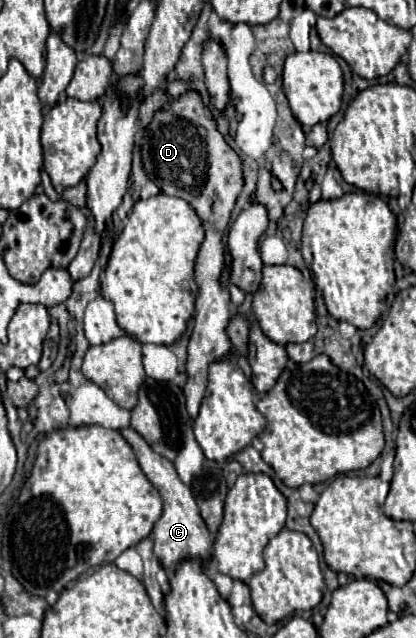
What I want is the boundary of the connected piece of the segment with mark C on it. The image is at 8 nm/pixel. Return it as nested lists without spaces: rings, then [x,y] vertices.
[[[127,426],[127,428],[121,428],[119,432],[123,434],[123,438],[133,448],[133,452],[135,452],[135,456],[139,460],[139,466],[145,472],[147,480],[159,490],[159,494],[163,498],[163,514],[153,526],[155,556],[161,560],[161,564],[165,568],[171,568],[171,570],[175,570],[177,564],[183,558],[201,558],[205,562],[207,556],[211,556],[213,546],[211,546],[211,540],[209,540],[209,530],[207,530],[207,526],[205,526],[205,522],[203,522],[203,518],[199,514],[199,508],[195,504],[193,494],[191,494],[191,488],[181,482],[181,478],[177,476],[177,472],[173,468],[173,464],[167,458],[163,458],[161,454],[151,450],[151,446],[145,442],[145,438],[137,430]]]

